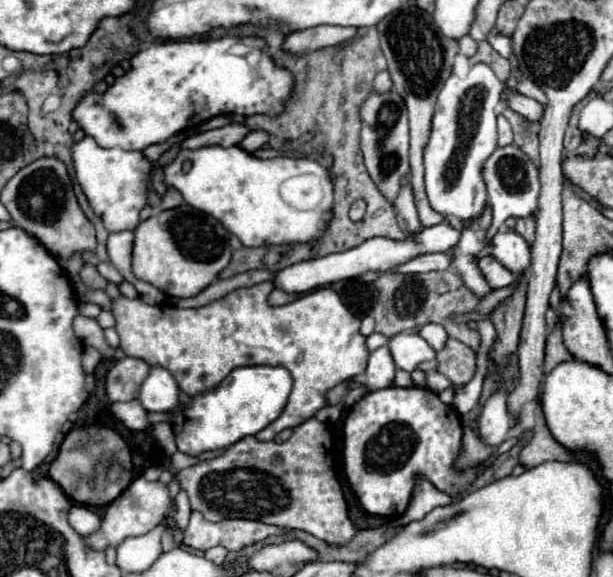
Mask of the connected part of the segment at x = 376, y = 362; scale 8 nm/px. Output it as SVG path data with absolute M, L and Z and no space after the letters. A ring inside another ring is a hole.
M386 345L372 351L370 359L368 359L368 367L366 367L368 391L376 391L376 389L384 389L384 387L392 385L394 371L396 371L396 365L394 365L392 353Z

